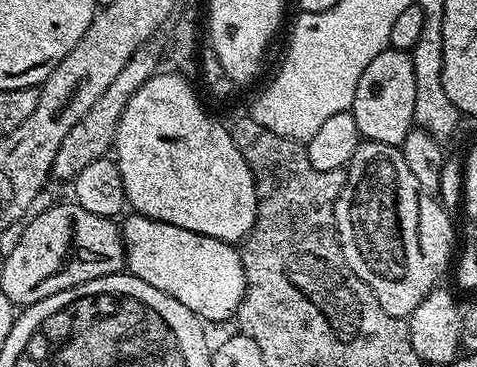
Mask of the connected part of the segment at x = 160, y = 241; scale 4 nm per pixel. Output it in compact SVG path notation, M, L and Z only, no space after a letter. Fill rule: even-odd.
M137 214L128 216L120 227L126 243L129 275L148 282L148 286L156 286L156 290L164 290L164 294L176 298L180 306L188 306L201 321L229 321L237 313L246 293L246 279L242 254L235 245L184 230L184 226L172 226Z

